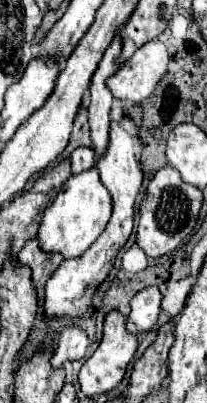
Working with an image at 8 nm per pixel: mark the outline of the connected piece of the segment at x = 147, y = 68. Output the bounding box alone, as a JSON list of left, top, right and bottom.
[106,39,168,103]

